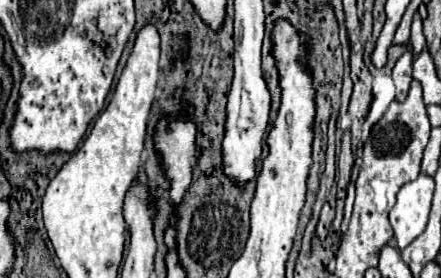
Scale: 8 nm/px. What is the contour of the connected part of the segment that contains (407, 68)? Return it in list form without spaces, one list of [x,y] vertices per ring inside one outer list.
[[[405,52],[397,60],[397,64],[393,68],[393,82],[395,82],[395,88],[397,88],[395,100],[397,102],[403,102],[407,98],[409,84],[411,84],[411,62],[413,62],[413,54],[411,52]]]

